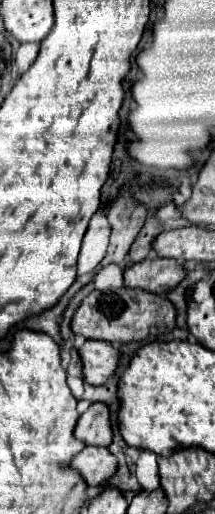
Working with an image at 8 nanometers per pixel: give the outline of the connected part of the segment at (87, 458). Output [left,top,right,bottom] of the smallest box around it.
[74,446,118,486]

